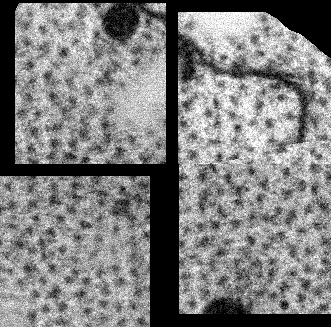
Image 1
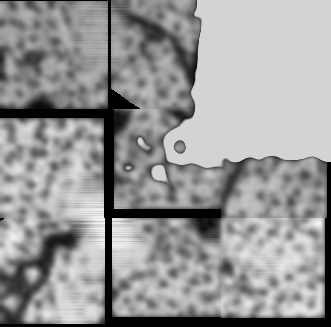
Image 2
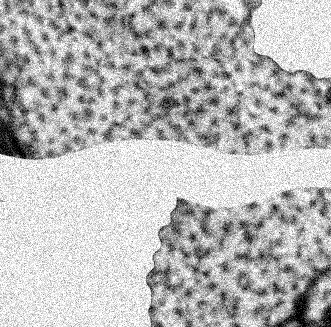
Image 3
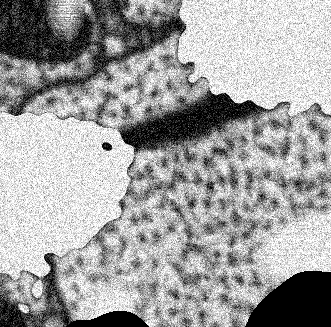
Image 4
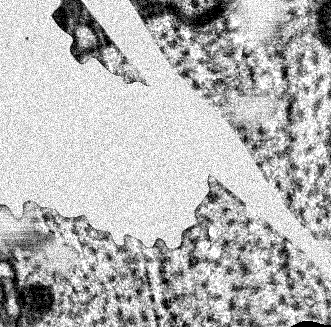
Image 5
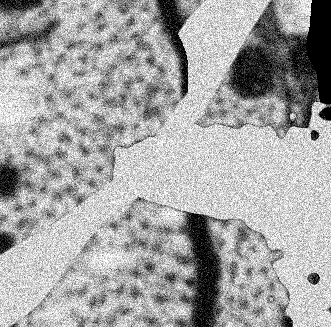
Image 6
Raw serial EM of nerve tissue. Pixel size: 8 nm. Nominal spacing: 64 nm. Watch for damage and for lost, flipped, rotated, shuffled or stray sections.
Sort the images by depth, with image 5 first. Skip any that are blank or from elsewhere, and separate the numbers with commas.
5, 4, 6, 3, 1, 2

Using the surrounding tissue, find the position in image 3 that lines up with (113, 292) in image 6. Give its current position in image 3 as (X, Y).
(197, 23)

